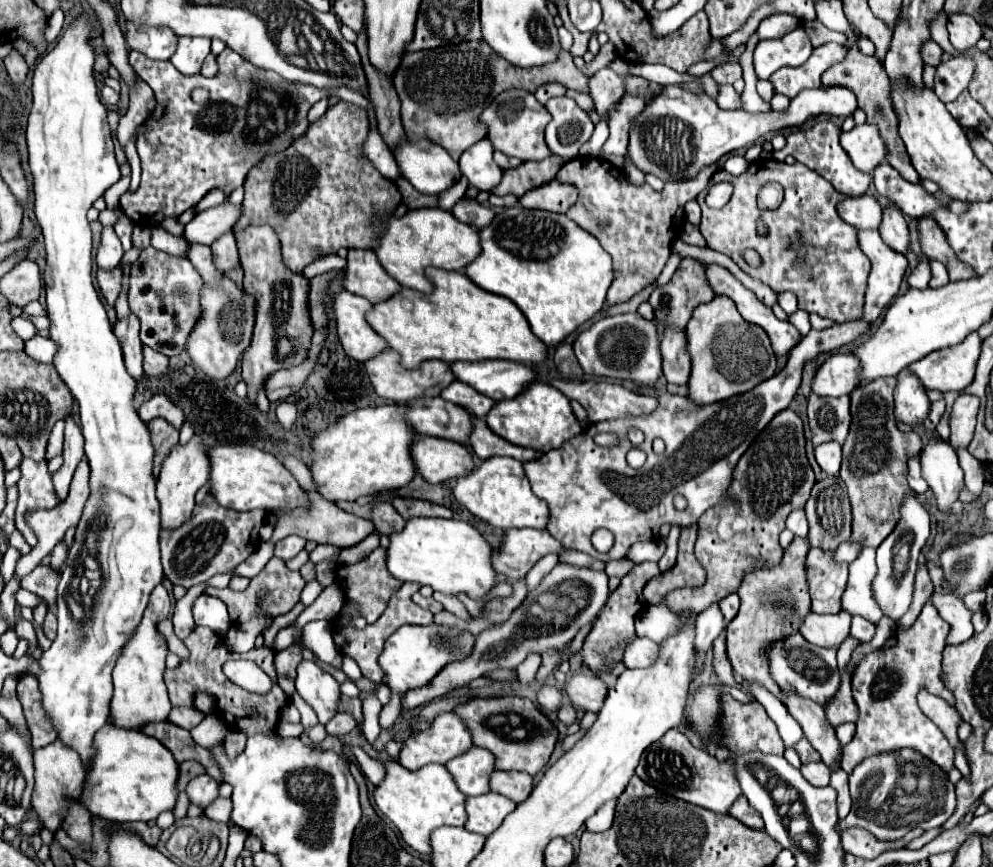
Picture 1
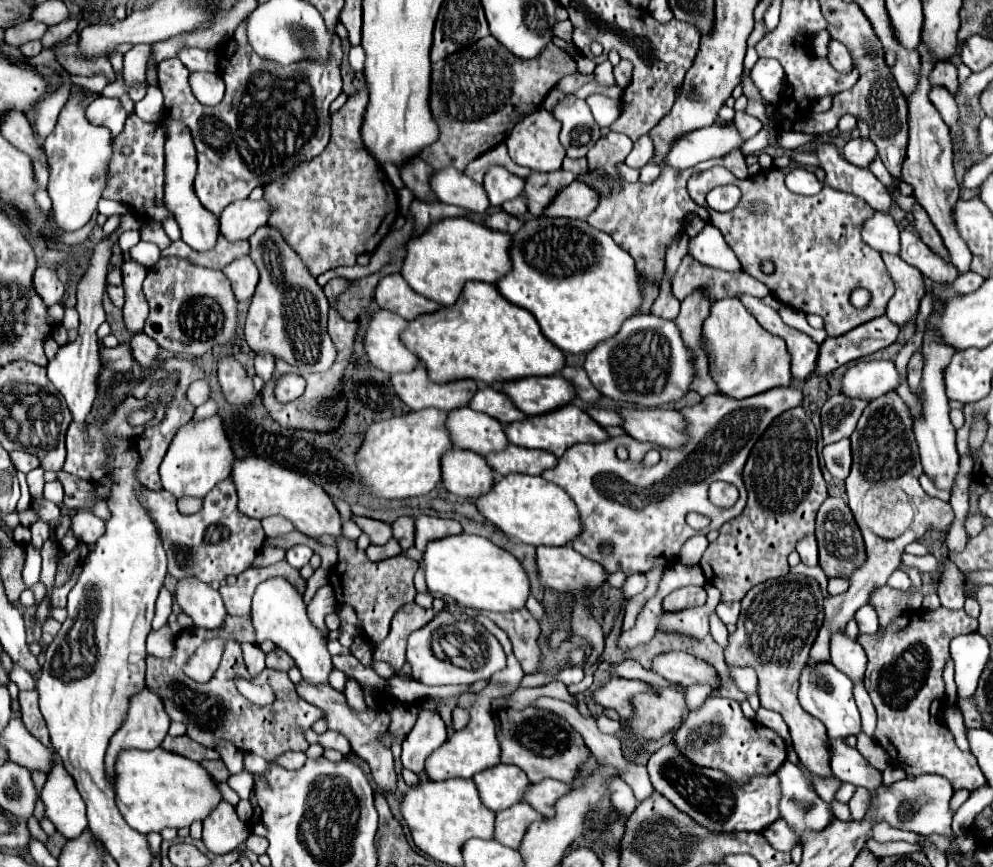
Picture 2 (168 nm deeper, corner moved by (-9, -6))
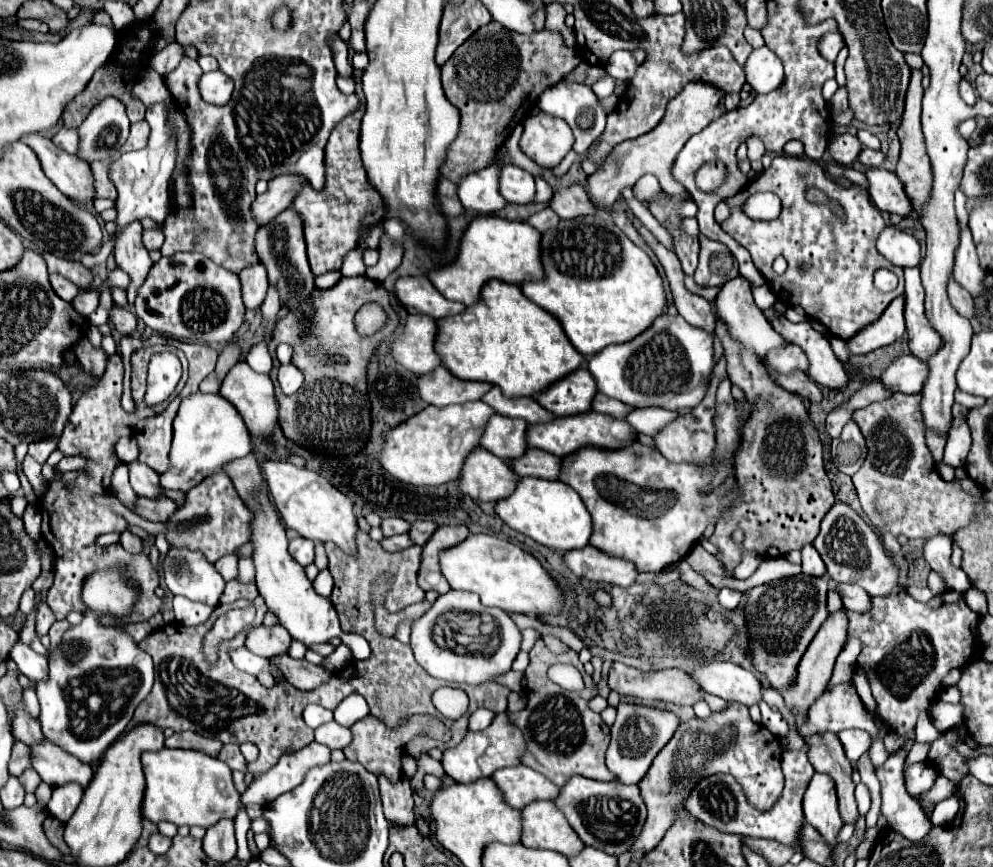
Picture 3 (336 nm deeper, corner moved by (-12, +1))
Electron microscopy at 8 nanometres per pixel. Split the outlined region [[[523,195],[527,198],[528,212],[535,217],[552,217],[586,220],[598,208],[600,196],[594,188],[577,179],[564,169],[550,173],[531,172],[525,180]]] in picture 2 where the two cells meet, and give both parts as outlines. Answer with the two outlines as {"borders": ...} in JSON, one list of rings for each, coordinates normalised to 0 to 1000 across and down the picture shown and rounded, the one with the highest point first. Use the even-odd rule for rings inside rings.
{"borders":[[[[568,195],[554,200],[535,198],[529,208],[527,225],[531,228],[532,245],[539,250],[546,250],[550,240],[560,228],[563,220],[580,208],[580,202]]],[[[580,205],[563,220],[549,242],[549,249],[590,254],[603,236],[604,226],[598,217]]]]}

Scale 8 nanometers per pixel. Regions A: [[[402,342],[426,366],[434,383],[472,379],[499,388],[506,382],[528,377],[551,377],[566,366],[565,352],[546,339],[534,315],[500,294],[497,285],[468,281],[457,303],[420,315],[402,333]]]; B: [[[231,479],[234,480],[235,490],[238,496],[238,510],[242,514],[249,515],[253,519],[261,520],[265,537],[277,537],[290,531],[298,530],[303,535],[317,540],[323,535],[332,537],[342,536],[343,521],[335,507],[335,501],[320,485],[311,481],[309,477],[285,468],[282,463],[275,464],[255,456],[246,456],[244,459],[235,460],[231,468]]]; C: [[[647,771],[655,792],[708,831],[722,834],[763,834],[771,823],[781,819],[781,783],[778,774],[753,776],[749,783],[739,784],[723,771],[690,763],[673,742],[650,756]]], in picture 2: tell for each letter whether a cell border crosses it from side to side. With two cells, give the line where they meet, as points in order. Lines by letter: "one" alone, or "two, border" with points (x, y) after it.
A: one
B: two, border (261, 520), (267, 516), (280, 515), (286, 518), (294, 529)
C: one

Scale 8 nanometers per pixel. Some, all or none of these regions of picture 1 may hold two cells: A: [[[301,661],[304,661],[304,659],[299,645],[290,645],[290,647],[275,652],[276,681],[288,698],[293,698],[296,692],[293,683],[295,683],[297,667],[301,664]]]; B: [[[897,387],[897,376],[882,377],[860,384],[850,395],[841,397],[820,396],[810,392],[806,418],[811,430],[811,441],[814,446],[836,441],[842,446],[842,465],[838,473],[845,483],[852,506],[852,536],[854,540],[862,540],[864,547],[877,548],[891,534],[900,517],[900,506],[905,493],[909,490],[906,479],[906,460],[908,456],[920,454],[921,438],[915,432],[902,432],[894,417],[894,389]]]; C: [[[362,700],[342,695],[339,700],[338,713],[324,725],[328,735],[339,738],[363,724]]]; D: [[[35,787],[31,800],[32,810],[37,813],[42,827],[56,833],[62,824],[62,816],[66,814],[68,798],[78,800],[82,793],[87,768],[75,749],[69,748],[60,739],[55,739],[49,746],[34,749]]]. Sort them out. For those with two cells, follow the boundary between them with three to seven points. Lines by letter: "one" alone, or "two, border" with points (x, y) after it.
A: one
B: two, border (850, 395), (849, 411), (851, 419), (843, 445)
C: two, border (338, 712), (348, 711), (358, 726)
D: one

